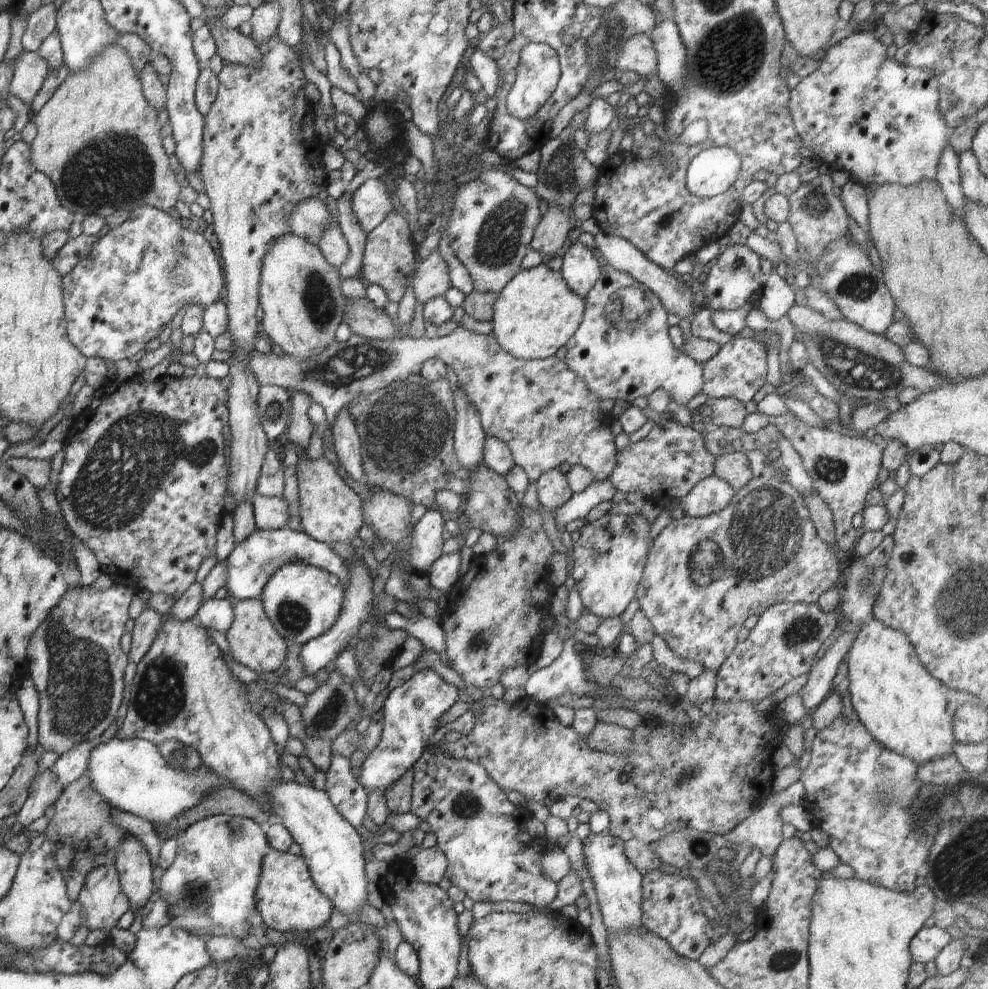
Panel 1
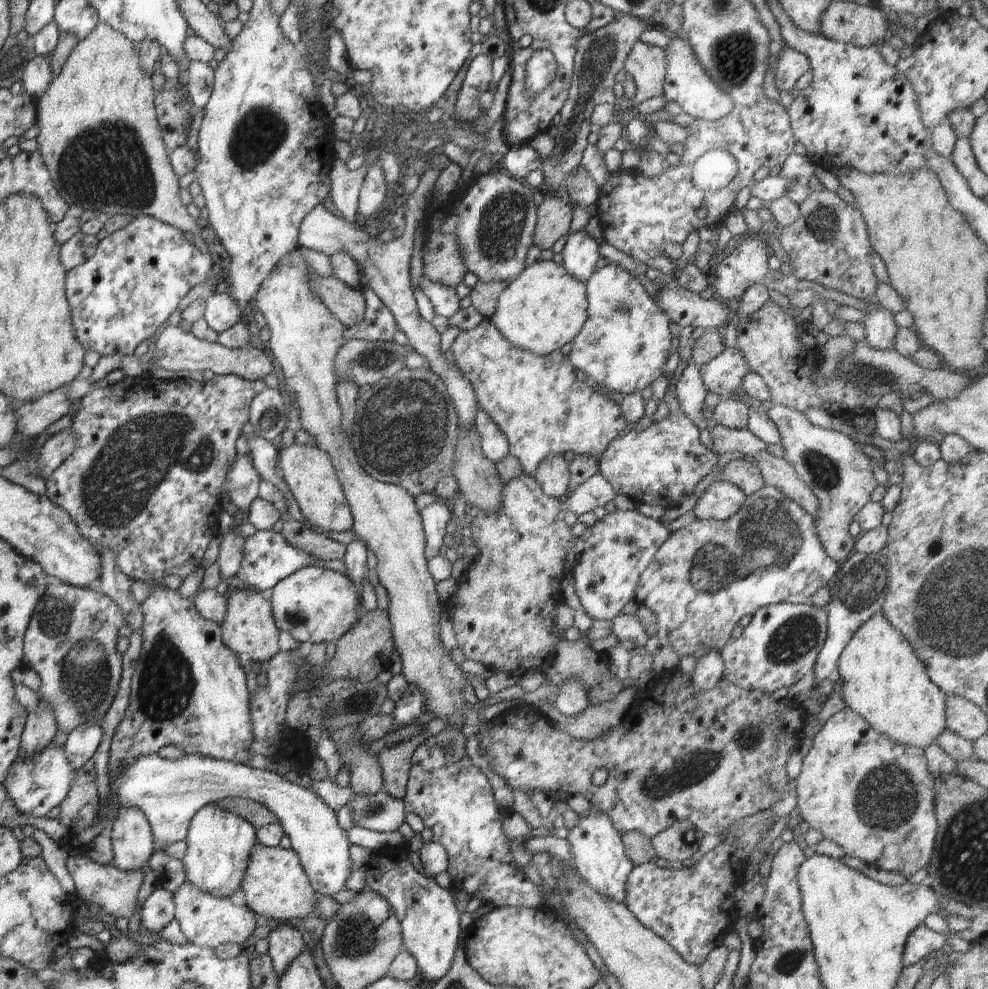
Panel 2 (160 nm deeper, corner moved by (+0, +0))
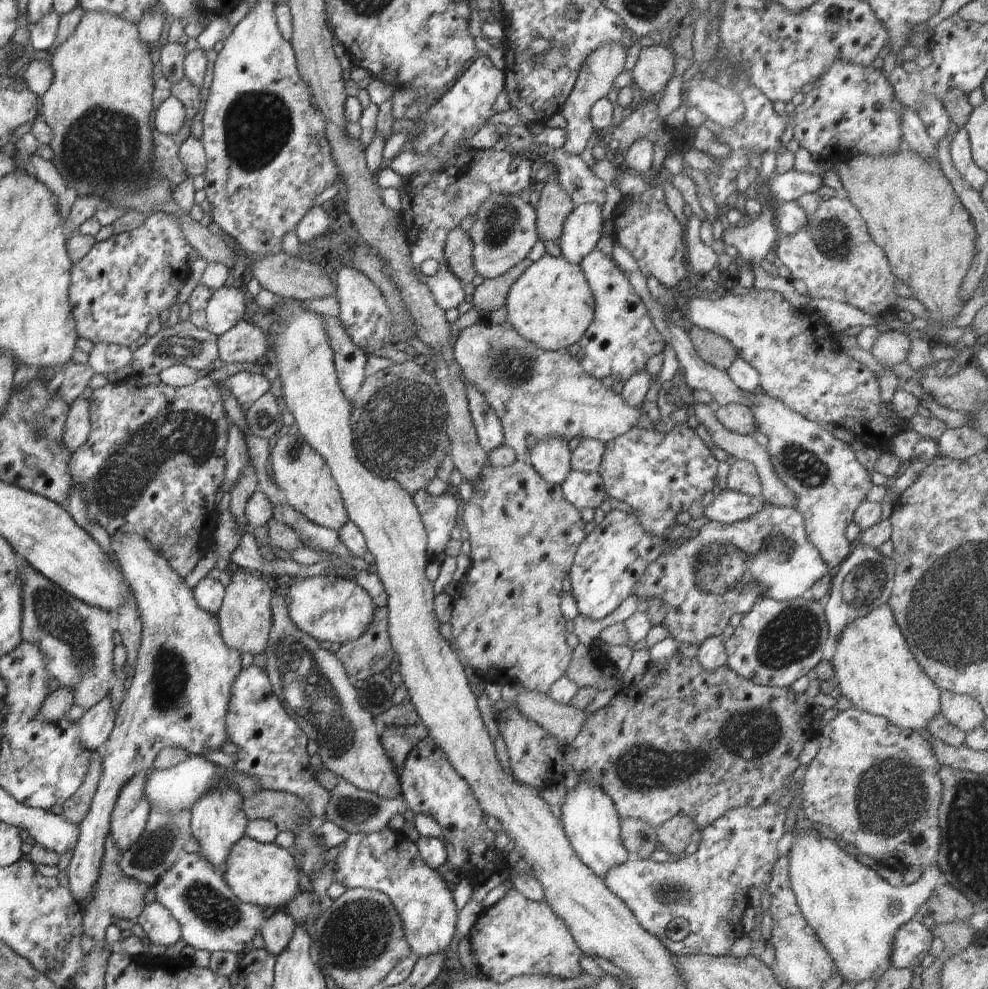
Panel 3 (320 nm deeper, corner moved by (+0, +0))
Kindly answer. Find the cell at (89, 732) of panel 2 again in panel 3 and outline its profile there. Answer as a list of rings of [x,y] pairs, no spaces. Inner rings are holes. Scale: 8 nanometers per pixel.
[[[108,695],[83,713],[79,719],[79,739],[82,747],[92,752],[104,747],[110,733],[113,731],[118,708],[112,704]]]

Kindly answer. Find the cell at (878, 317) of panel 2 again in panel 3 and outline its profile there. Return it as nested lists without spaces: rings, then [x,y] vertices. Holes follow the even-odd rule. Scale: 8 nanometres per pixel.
[[[881,328],[881,334],[870,352],[888,370],[904,362],[910,349],[911,342],[907,335]]]

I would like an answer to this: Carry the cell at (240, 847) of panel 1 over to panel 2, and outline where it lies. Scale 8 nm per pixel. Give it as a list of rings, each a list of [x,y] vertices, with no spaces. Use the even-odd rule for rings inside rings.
[[[214,803],[203,806],[192,817],[185,841],[187,851],[181,860],[186,881],[215,897],[230,897],[239,889],[251,848],[257,843],[256,829],[242,817],[221,809]]]

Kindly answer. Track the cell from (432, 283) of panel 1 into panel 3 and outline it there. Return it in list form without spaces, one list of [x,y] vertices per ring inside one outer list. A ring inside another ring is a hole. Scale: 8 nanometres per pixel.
[[[460,226],[451,230],[444,245],[445,259],[452,274],[463,284],[472,282],[477,272],[473,265],[473,242]]]

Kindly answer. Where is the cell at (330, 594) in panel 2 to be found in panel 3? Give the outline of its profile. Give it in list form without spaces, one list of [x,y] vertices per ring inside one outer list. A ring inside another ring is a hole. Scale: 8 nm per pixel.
[[[322,574],[302,577],[288,590],[281,593],[289,610],[291,621],[302,632],[318,642],[349,643],[358,640],[370,626],[376,607],[372,597],[352,579],[340,574]]]

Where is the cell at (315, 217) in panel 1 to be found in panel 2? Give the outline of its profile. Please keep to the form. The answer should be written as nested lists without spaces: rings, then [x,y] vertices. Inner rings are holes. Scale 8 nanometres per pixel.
[[[438,168],[426,170],[420,177],[419,186],[415,192],[409,195],[404,215],[405,231],[401,237],[391,241],[379,241],[376,236],[370,237],[356,224],[344,220],[342,216],[333,215],[320,204],[316,205],[301,222],[297,244],[300,247],[325,254],[327,257],[336,253],[346,253],[353,261],[356,261],[356,264],[361,267],[360,272],[362,272],[365,288],[371,288],[374,294],[389,308],[394,315],[397,328],[406,334],[409,344],[413,346],[414,350],[428,361],[428,368],[440,377],[455,404],[459,416],[459,426],[469,429],[475,426],[475,412],[479,408],[473,386],[456,364],[448,361],[440,350],[441,334],[436,331],[430,321],[426,321],[418,312],[410,283],[410,259],[412,258],[414,232],[421,221],[426,219],[424,214],[431,205],[432,184],[430,184],[428,174],[434,174],[434,172],[441,171]]]

